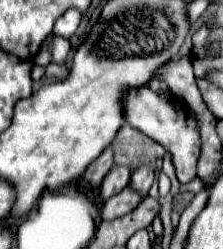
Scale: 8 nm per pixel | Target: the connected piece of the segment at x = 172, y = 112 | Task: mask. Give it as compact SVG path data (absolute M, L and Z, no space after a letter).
M148 86L130 88L124 98L124 120L126 124L142 130L156 142L160 142L168 152L172 152L172 160L176 166L176 174L180 182L188 182L196 176L196 160L200 154L200 132L194 126L194 114L180 100L162 100Z

